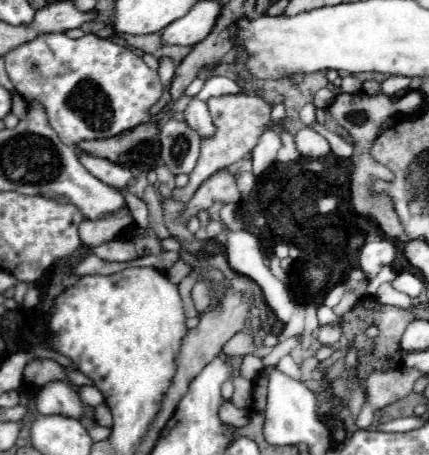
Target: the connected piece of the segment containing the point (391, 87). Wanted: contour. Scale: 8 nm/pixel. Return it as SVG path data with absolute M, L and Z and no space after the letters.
M388 76L384 82L382 82L382 92L384 94L396 94L398 90L406 90L410 86L412 78L408 76Z

